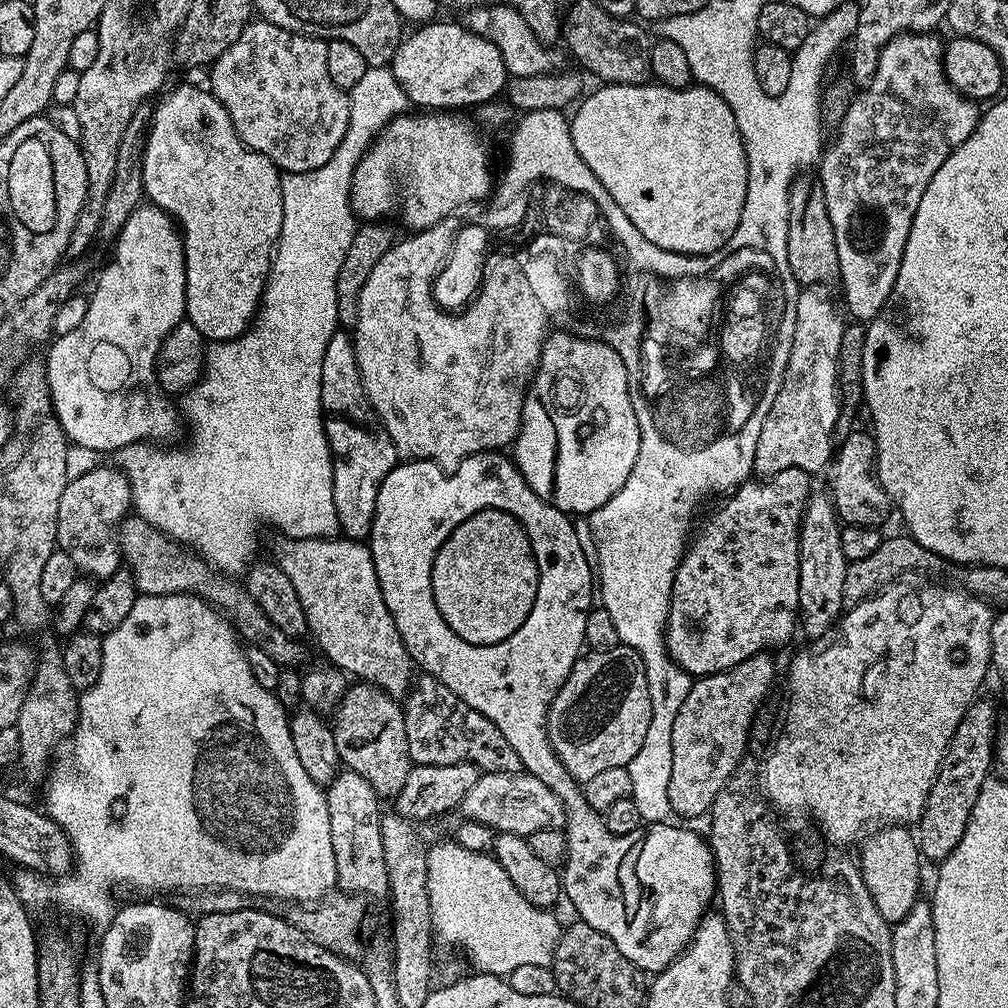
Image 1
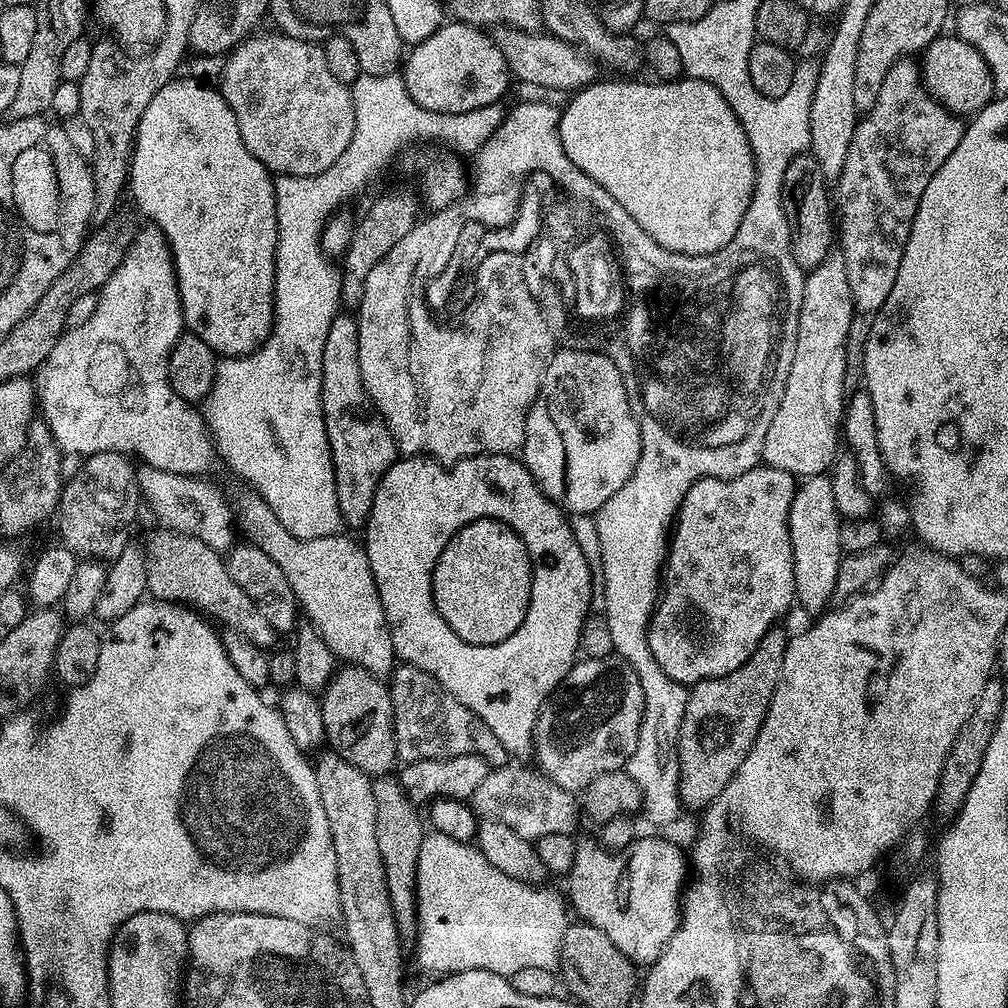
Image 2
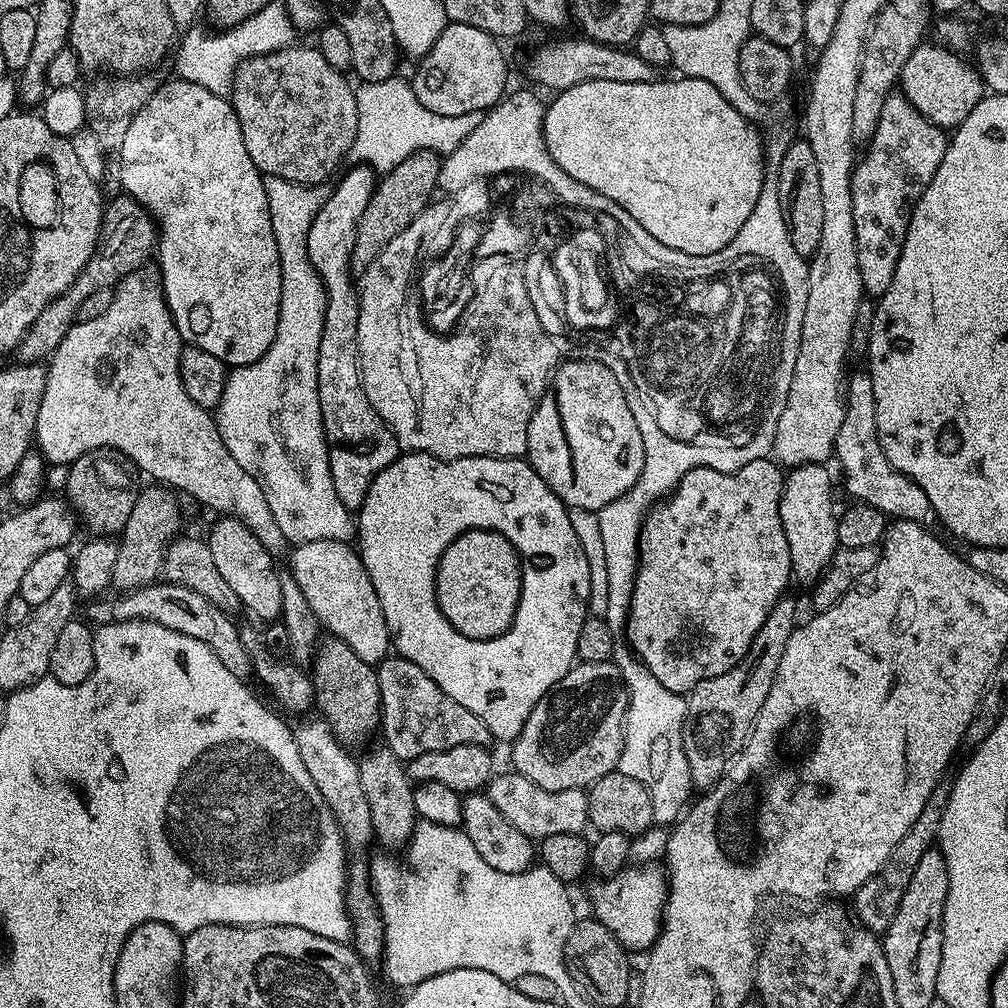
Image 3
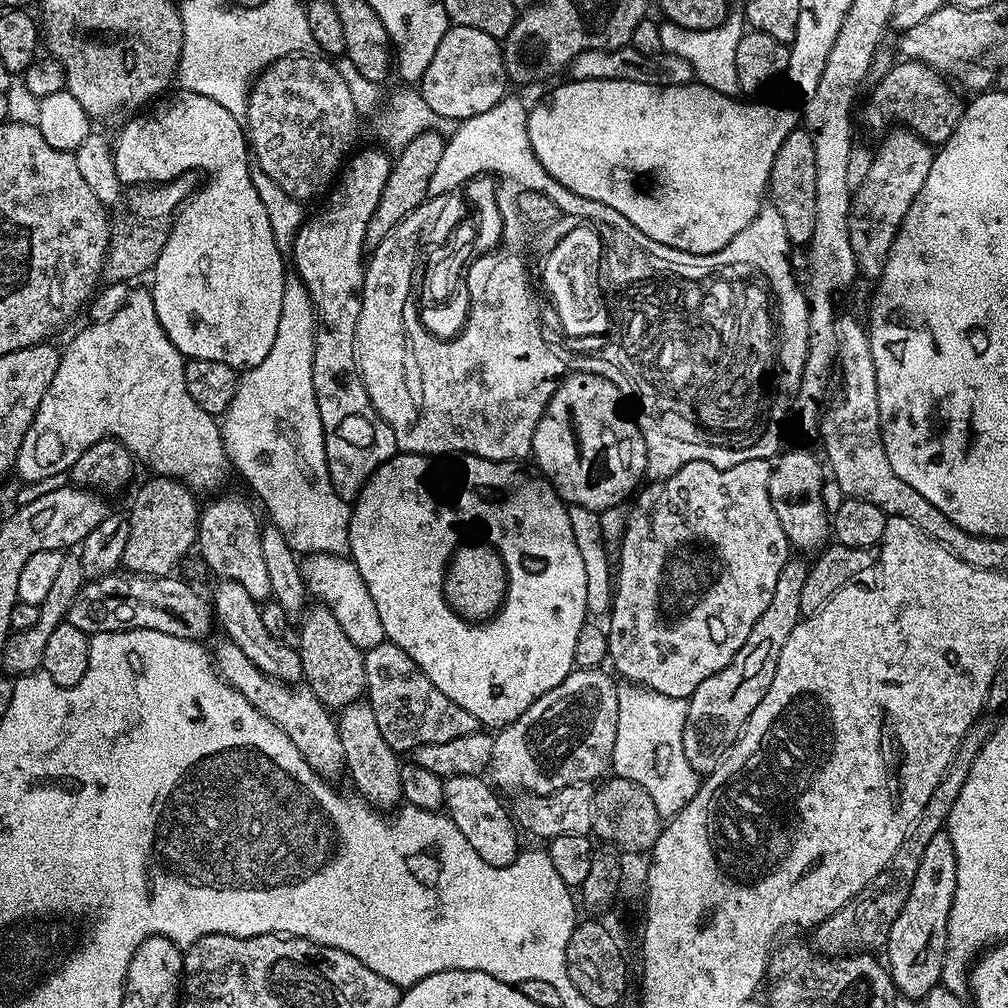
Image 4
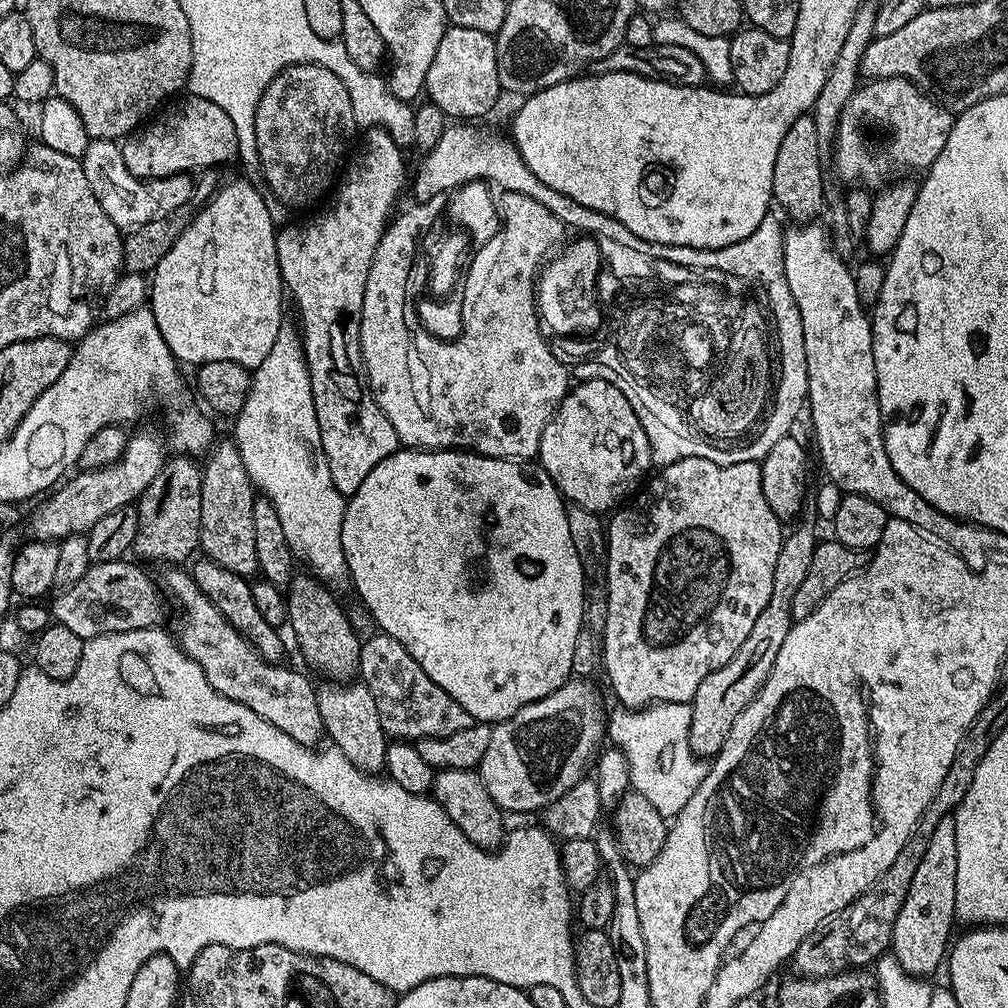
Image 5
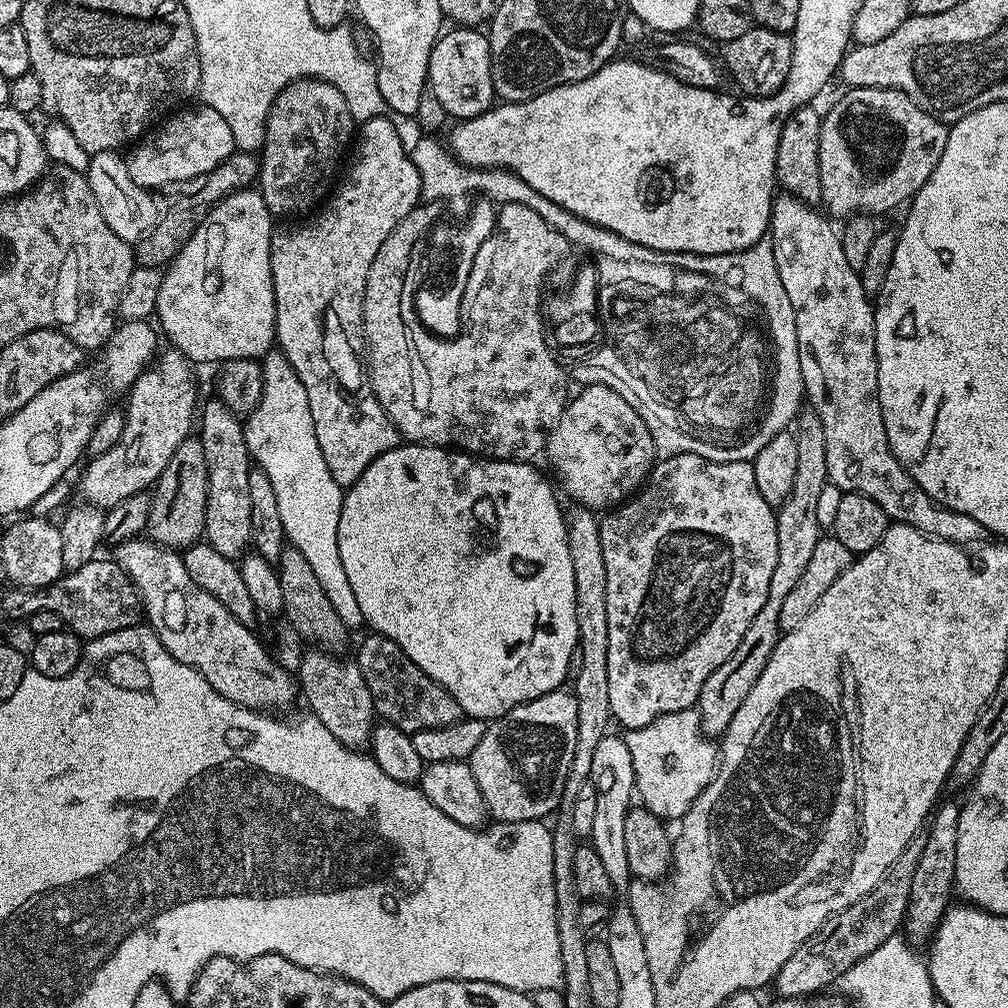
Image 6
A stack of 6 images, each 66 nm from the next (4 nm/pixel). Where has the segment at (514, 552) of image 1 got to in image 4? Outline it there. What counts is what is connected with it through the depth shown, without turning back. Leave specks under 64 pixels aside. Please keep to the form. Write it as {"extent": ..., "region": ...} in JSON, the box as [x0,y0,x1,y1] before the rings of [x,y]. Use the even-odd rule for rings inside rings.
{"extent":[444,536,512,628],"region":[[[492,536],[468,537],[444,570],[446,602],[454,614],[469,620],[475,628],[488,628],[488,624],[496,624],[496,616],[508,612],[508,588],[512,588],[512,572],[508,572],[508,560],[504,560],[504,552]]]}

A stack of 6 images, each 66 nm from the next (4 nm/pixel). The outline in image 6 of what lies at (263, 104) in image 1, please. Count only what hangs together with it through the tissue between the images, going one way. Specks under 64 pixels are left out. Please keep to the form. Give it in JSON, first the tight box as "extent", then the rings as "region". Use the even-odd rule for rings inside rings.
{"extent":[258,79,354,217],"region":[[[301,79],[287,84],[268,115],[258,177],[260,197],[273,217],[311,213],[329,195],[341,171],[340,159],[353,140],[354,121],[346,100],[335,86],[317,79]]]}

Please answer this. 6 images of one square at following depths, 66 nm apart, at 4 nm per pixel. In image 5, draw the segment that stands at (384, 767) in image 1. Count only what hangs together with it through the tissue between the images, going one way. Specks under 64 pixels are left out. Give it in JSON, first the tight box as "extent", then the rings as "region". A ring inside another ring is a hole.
{"extent":[286,575,362,682],"region":[[[293,575],[290,587],[286,592],[288,602],[288,624],[296,635],[296,644],[304,655],[304,660],[316,672],[321,672],[324,678],[332,682],[348,682],[360,671],[360,646],[362,643],[357,629],[353,628],[349,613],[344,613],[342,605],[336,601],[336,596],[331,592],[327,583],[321,582],[315,575]]]}

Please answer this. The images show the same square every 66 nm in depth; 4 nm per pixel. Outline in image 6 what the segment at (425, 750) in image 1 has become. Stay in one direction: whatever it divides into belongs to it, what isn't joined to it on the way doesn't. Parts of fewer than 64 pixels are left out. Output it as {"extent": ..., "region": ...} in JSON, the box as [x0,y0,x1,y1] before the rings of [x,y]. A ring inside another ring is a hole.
{"extent":[354,634,464,735],"region":[[[379,634],[368,635],[372,636],[361,642],[354,659],[366,678],[366,686],[370,686],[377,717],[412,735],[424,729],[456,724],[464,716],[462,706],[458,706],[458,698],[434,682],[423,669],[414,666],[414,662],[406,658],[393,640]]]}

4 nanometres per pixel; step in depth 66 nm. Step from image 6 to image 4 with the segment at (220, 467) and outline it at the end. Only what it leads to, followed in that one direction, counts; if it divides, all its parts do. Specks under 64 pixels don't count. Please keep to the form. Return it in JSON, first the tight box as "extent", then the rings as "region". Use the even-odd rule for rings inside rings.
{"extent":[198,491,272,602],"region":[[[225,491],[216,494],[200,510],[198,552],[216,578],[238,582],[257,602],[264,602],[272,596],[270,577],[262,554],[261,521],[256,521],[256,512],[244,496],[235,496]]]}

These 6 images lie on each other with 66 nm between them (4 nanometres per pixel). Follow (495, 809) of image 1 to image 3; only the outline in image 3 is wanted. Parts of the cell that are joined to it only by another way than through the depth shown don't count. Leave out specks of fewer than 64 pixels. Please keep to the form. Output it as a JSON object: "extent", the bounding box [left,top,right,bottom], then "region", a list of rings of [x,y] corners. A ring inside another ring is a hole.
{"extent":[486,770,588,841],"region":[[[507,770],[493,775],[486,785],[486,795],[494,806],[510,822],[510,826],[518,826],[522,834],[531,836],[533,841],[545,840],[550,834],[583,833],[588,823],[588,793],[582,788],[570,790],[542,790],[530,778],[518,771]]]}

